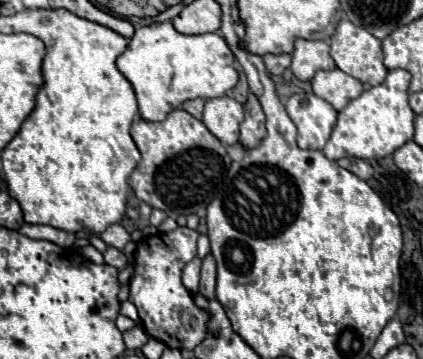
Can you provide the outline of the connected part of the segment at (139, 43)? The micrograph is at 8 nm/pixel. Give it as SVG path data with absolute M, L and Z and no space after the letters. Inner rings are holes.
M172 22L136 28L116 66L134 86L140 116L150 122L162 122L170 110L180 108L186 100L220 98L238 84L234 54L220 34L186 36L176 32Z

